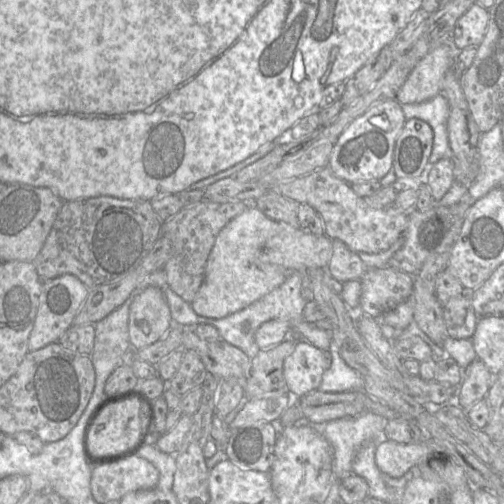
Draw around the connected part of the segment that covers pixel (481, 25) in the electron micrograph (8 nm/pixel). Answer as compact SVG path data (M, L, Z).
M473 3L456 21L453 42L458 49L478 46L485 35L489 21L488 9Z

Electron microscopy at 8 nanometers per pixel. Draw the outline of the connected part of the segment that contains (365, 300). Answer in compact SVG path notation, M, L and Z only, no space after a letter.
M389 267L367 268L360 283L359 310L373 318L407 301L413 291L413 276Z

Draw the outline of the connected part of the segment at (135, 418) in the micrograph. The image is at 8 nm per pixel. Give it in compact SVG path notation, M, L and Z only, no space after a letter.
M137 398L115 402L105 407L96 417L87 436L87 448L95 460L103 460L124 452L138 440L141 427L146 423L145 413L140 410Z

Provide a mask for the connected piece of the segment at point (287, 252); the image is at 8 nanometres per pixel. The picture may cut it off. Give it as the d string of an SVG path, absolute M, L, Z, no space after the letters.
M248 205L243 213L233 218L217 235L213 248L209 254L206 270L205 279L199 288L194 300L190 303L194 312L202 317L221 319L237 311L240 311L258 299L262 298L266 294L279 287L287 278L290 273L298 272L300 270L306 270L309 268L322 268L326 269L332 256L332 240L331 238L324 235L314 235L308 230L302 228L295 228L289 224L281 221L276 221L268 218L263 214L255 205Z

